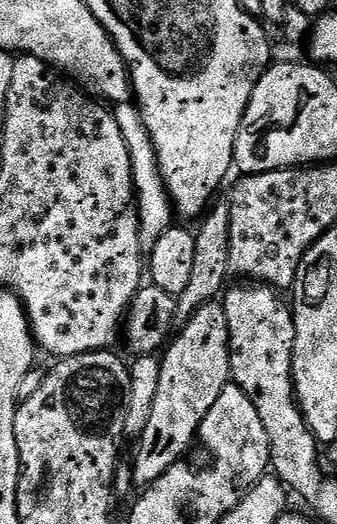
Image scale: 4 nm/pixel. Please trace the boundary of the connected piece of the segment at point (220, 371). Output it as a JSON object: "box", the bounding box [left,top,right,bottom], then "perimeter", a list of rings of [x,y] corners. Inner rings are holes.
{"box":[130,300,231,487],"perimeter":[[[213,300],[205,307],[201,307],[170,338],[169,344],[162,350],[161,379],[157,383],[157,395],[153,399],[153,411],[149,411],[149,423],[145,423],[145,431],[137,438],[139,445],[135,449],[135,465],[130,466],[131,479],[136,486],[146,487],[152,485],[169,467],[184,460],[188,455],[187,448],[199,436],[199,428],[209,415],[209,407],[217,403],[221,391],[231,381],[231,352],[229,351],[229,319],[225,319],[225,311],[218,300]]]}

